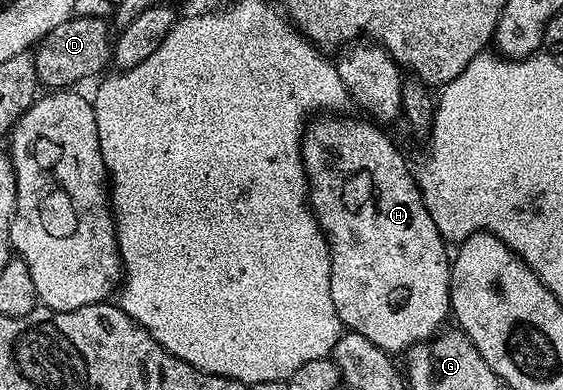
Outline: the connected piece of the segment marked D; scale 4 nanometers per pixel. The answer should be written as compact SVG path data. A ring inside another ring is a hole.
M72 16L59 23L55 31L45 36L33 53L38 82L49 91L65 91L77 87L84 77L106 72L105 64L114 60L114 38L109 37L109 21L104 17ZM105 69L105 70L104 70ZM46 85L46 86L45 86Z

